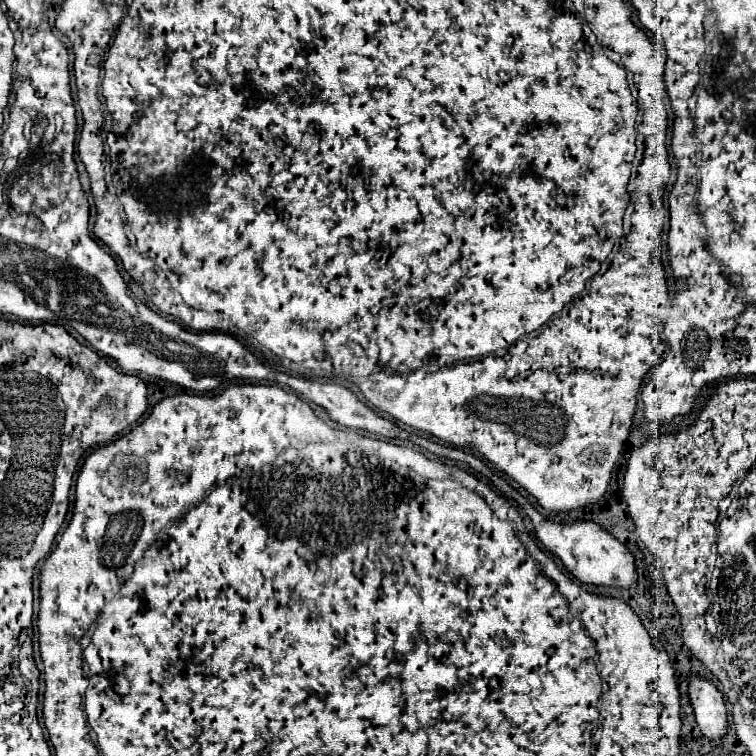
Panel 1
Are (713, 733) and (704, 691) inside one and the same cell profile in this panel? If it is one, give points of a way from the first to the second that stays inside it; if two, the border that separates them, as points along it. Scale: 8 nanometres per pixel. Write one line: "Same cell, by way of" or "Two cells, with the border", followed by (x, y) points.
Same cell, by way of (714, 712)

